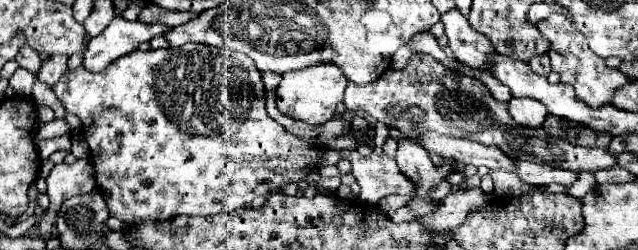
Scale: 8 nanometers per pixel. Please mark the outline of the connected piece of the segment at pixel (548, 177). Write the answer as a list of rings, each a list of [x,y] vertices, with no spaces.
[[[514,159],[514,163],[518,163],[518,167],[514,167],[514,173],[524,183],[536,183],[536,185],[560,183],[564,187],[570,187],[576,181],[574,171],[564,171],[552,165],[542,165],[542,163],[532,163],[532,161],[522,161],[522,159]]]

